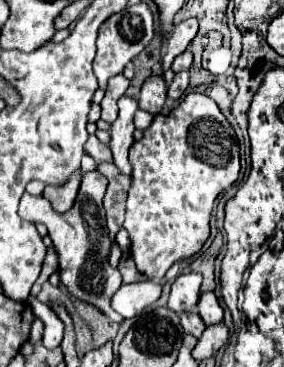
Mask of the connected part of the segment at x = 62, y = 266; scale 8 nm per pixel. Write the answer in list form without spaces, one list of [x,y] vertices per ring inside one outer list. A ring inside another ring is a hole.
[[[87,172],[87,174],[83,174],[81,190],[69,212],[59,214],[53,210],[51,204],[45,204],[43,196],[23,194],[21,206],[19,206],[19,216],[33,224],[41,222],[47,226],[49,238],[53,240],[53,246],[59,254],[59,276],[61,276],[63,286],[75,298],[101,308],[111,320],[123,322],[123,318],[111,308],[111,298],[121,286],[121,274],[117,268],[111,268],[107,262],[107,258],[109,258],[109,234],[107,232],[109,230],[105,228],[105,208],[103,208],[105,188],[107,188],[107,178],[101,172]],[[89,230],[91,230],[91,238],[95,238],[95,242],[89,240]],[[89,256],[91,256],[91,270],[85,268]]]

